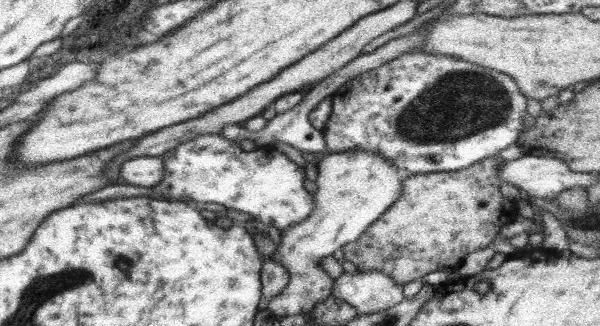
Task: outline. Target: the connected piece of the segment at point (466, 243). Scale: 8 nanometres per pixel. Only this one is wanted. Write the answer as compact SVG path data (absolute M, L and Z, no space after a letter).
M492 157L486 158L484 160L480 160L470 165L468 168L464 168L459 171L452 172L431 172L426 174L409 174L402 181L402 194L400 194L400 198L388 208L388 210L384 210L382 214L374 221L364 232L362 232L361 236L358 236L354 242L350 242L348 244L344 244L341 246L341 251L343 252L343 258L348 260L348 262L352 262L358 271L364 272L364 270L378 270L381 274L388 275L388 278L392 279L396 285L402 287L413 280L420 279L424 275L432 272L433 270L448 270L451 271L456 269L458 264L461 262L461 258L464 258L466 254L470 254L470 252L486 248L490 246L493 238L497 235L498 230L504 226L504 224L508 224L508 222L512 222L518 216L517 208L514 202L506 201L502 198L502 194L499 191L500 180L498 178L498 168L501 164L498 164L496 160Z

